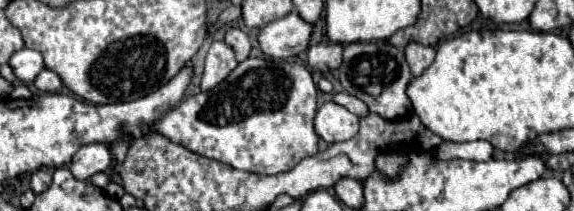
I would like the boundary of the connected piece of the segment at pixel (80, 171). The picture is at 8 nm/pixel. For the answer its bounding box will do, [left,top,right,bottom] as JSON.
[69,144,111,180]

